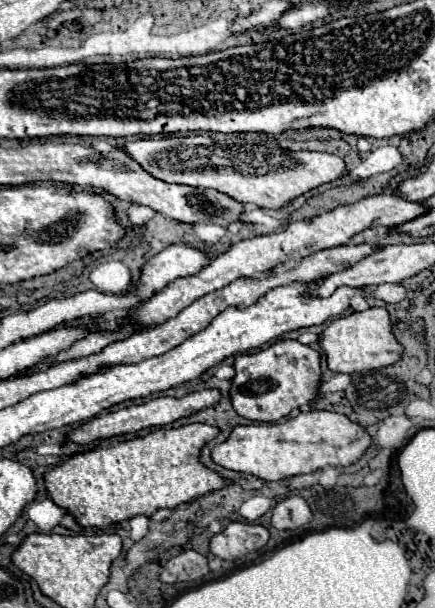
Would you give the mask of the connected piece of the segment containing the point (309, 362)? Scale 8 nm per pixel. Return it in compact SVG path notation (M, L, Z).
M280 340L256 354L240 354L240 356L236 356L234 370L236 370L236 374L234 374L232 386L230 386L230 402L240 416L244 416L248 420L256 420L256 422L278 422L280 418L288 416L294 408L308 406L318 396L318 382L322 376L320 354L316 350L312 350L310 346L304 346L296 340Z

